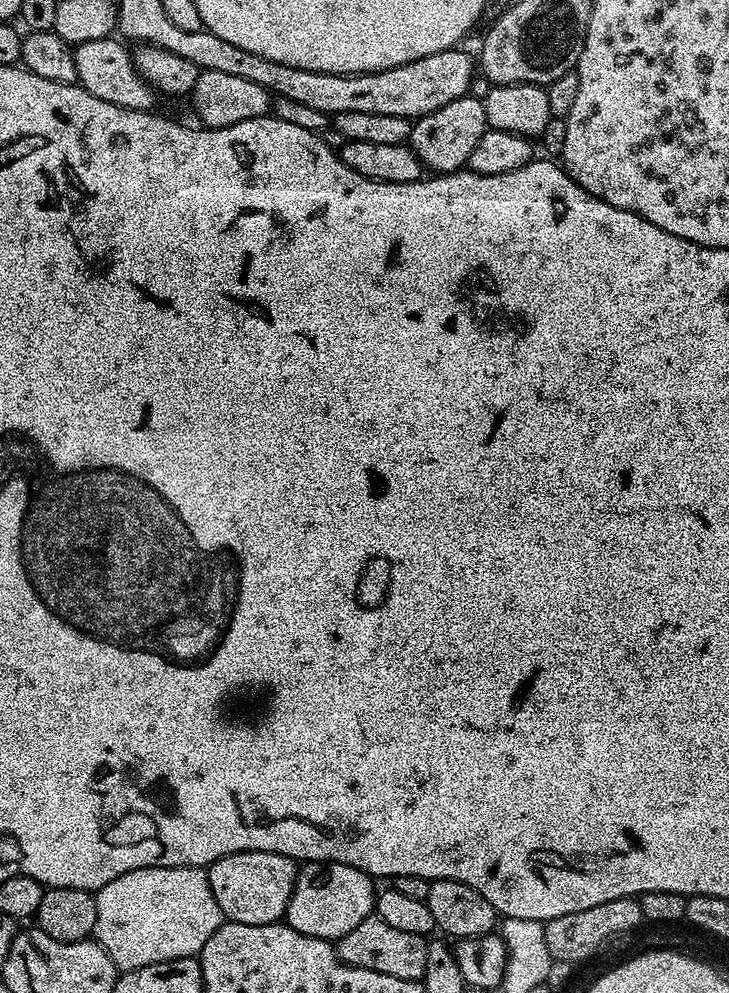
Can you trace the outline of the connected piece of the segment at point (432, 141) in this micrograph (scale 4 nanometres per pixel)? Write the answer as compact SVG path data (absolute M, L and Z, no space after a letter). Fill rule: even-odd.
M474 94L455 99L440 110L419 117L408 138L409 147L417 154L425 169L436 174L459 171L466 163L478 141L476 135L483 135L488 127L483 101Z

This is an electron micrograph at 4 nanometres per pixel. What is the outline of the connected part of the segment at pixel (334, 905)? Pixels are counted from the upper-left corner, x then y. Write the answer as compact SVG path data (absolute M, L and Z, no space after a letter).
M312 862L301 867L296 873L294 890L290 894L286 923L294 930L298 930L307 936L313 936L319 940L335 942L344 937L358 922L362 922L366 916L374 912L374 884L373 877L366 876L357 868L345 868L343 866L325 866L320 862Z

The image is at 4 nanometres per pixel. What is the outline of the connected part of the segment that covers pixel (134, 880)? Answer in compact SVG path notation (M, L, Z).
M202 868L130 870L130 874L122 874L122 878L106 882L106 886L102 886L94 895L96 917L92 936L96 943L104 947L121 973L138 970L142 966L154 966L167 960L199 957L202 946L210 942L210 934L214 934L214 930L218 930L222 923L218 902L214 902L214 890L210 890L208 873Z

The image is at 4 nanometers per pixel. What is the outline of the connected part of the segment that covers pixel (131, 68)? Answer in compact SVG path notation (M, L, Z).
M107 36L94 38L94 42L82 42L72 49L76 83L102 102L114 102L114 106L129 108L135 112L150 112L157 106L158 93L138 74L132 52L124 49L119 39Z

